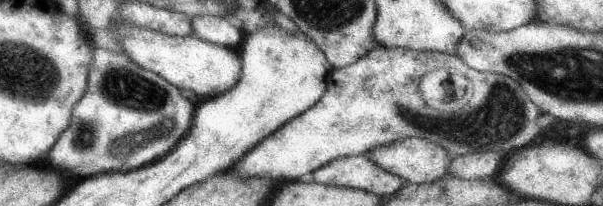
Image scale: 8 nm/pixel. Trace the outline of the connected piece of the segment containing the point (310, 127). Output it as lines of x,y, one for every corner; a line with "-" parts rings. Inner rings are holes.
374,46
363,57
356,58
353,63
345,67
332,69
327,76
327,89
313,107
306,109
301,115
286,121
277,131
273,131
264,140
255,143
237,163
227,169
233,177
249,179
249,177
267,177
276,184
284,181
297,180
305,173
314,172
323,164
337,159
361,155
371,151
373,147
381,147
395,140
407,138
426,139
452,156
467,153
500,152
504,156
513,150
533,144
541,129
537,127
535,118
541,112
525,95
520,84
502,75
480,72
467,67
459,57
436,51
411,51
410,49
386,48
-
437,69
447,71
449,75
455,73
463,77
461,85
463,91
469,91
471,97
465,107
459,107
453,113
439,113
429,109
423,103
419,93
419,81
423,75
433,73

